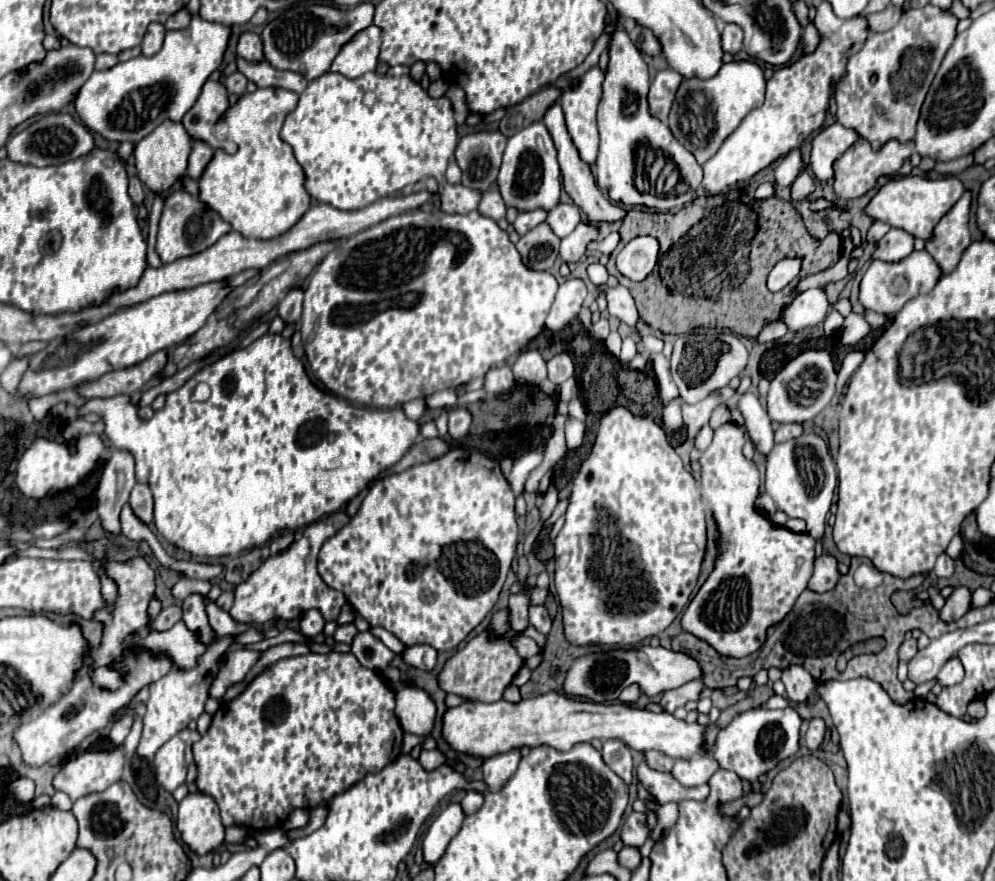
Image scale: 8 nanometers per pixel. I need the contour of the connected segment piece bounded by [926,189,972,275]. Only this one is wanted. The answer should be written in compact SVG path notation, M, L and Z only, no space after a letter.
M966 189L962 199L938 221L938 227L934 227L934 235L926 241L926 251L938 261L942 273L950 273L956 263L960 261L960 255L970 245L970 203L972 203L972 191Z

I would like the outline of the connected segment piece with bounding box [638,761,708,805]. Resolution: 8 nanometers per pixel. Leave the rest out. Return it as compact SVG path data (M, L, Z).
M644 761L638 765L638 781L656 797L660 805L670 801L682 801L682 799L702 801L708 795L708 785L684 787L670 773L658 773L650 769Z

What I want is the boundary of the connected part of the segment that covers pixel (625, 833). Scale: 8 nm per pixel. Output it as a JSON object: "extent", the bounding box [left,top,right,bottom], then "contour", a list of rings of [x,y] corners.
{"extent":[620,811,650,847],"contour":[[[632,811],[630,815],[626,815],[622,829],[620,829],[620,839],[624,845],[632,845],[632,847],[642,847],[644,841],[648,839],[650,827],[648,827],[648,819],[646,813],[636,813]]]}

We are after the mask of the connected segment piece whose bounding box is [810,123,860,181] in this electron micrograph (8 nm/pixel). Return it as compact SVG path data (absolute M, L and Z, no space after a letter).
M834 123L812 137L810 167L820 181L834 179L834 163L858 141L858 133Z

